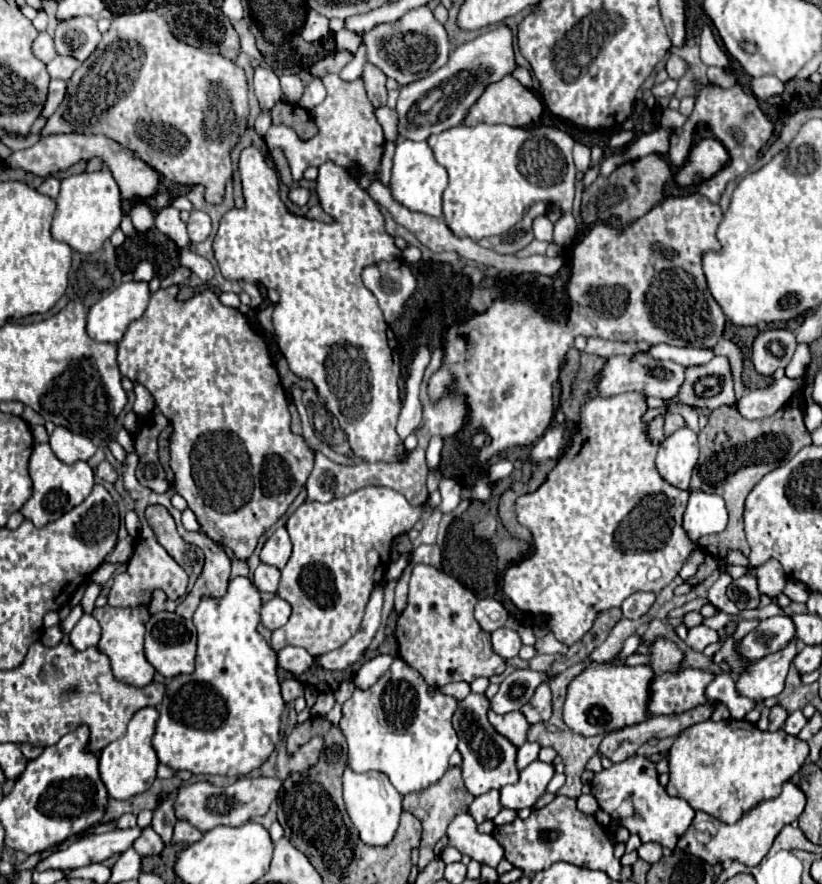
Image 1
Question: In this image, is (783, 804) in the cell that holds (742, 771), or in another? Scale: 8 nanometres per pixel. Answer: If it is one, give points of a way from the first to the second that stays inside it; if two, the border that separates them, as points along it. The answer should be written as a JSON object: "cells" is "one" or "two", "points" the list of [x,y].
{"cells":"two","points":[[696,811],[704,812],[706,815],[712,816],[725,824],[733,825],[761,802],[772,800],[779,796],[782,792],[783,784],[790,781]]}

